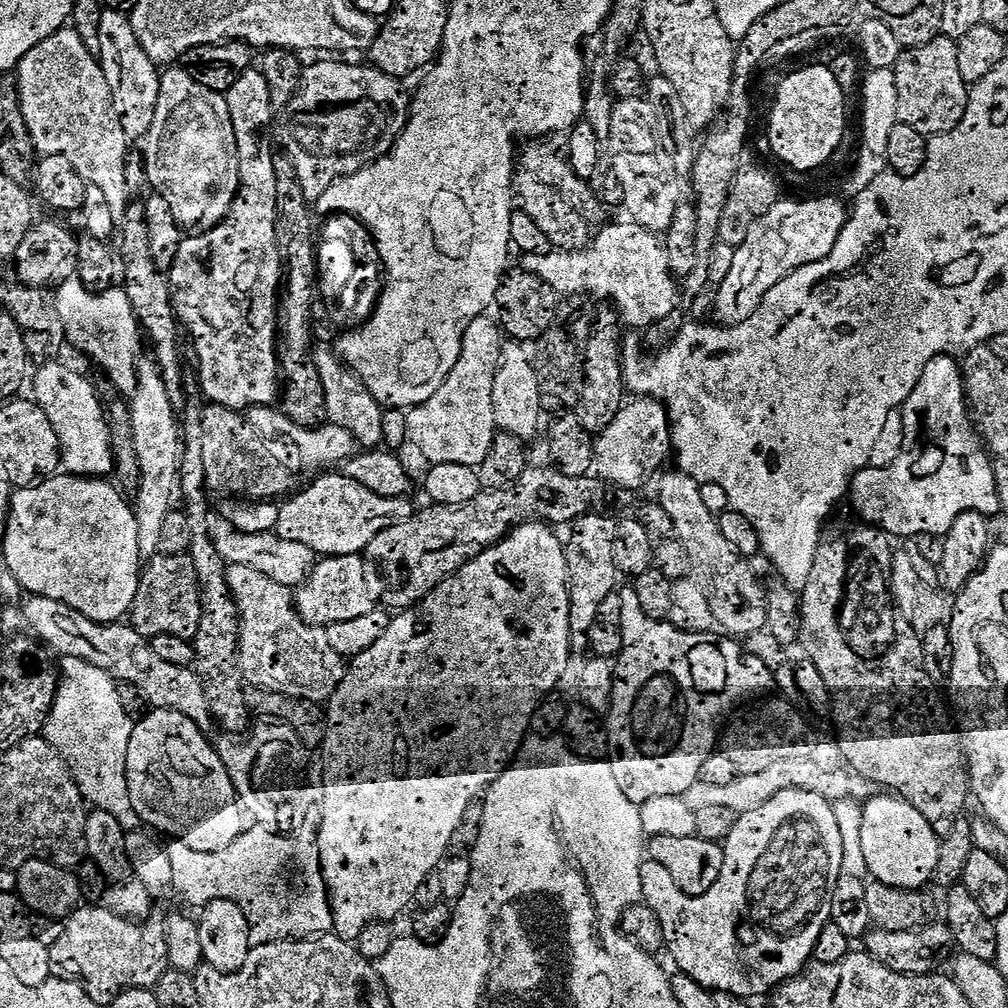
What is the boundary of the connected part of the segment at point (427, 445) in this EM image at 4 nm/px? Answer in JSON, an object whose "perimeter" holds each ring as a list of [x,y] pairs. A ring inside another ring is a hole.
{"perimeter":[[[483,315],[468,323],[456,365],[442,386],[426,402],[407,413],[408,436],[412,444],[428,459],[429,465],[453,464],[459,468],[479,469],[498,437],[491,402],[492,371],[502,363],[500,336],[502,329],[495,319]]]}

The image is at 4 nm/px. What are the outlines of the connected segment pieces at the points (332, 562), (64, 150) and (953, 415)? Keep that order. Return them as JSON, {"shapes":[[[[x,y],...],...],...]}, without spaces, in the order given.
{"shapes":[[[[363,555],[330,556],[321,559],[309,572],[307,580],[295,589],[294,607],[308,624],[327,626],[346,622],[349,618],[362,618],[362,614],[377,611],[379,604],[376,603],[383,598],[384,587],[386,581],[377,565]]],[[[65,26],[27,52],[15,69],[15,76],[14,92],[20,113],[39,155],[66,158],[85,185],[103,194],[108,176],[100,176],[100,172],[112,172],[112,164],[126,168],[130,142],[122,126],[118,126],[118,118],[114,118],[110,86],[103,83],[104,72],[93,49],[91,52],[84,45],[72,26]]],[[[955,355],[939,356],[928,363],[902,412],[906,417],[906,444],[976,444],[982,439],[966,399],[964,374]]]]}

